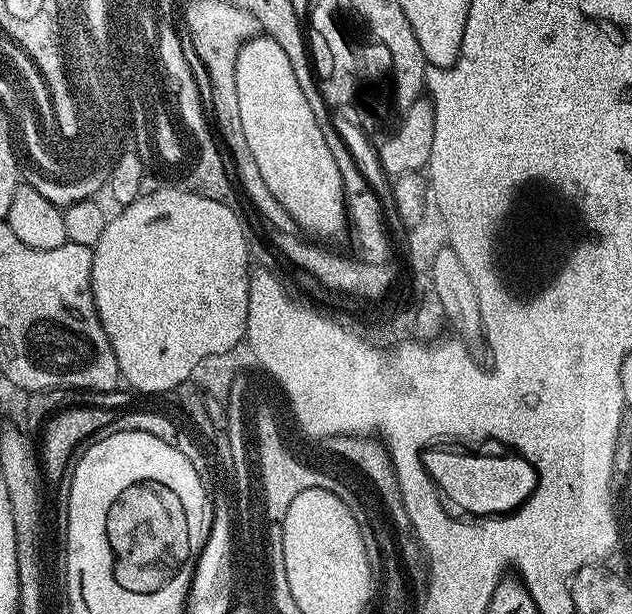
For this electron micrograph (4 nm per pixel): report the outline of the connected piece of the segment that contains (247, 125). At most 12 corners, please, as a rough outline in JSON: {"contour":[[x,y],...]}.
{"contour":[[239,51],[245,141],[296,228],[348,230],[343,183],[290,58]]}

